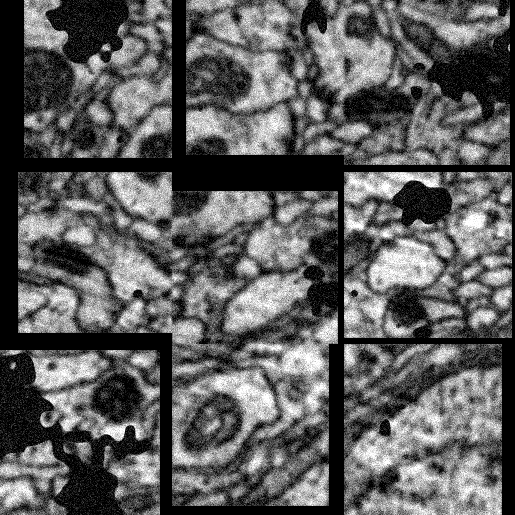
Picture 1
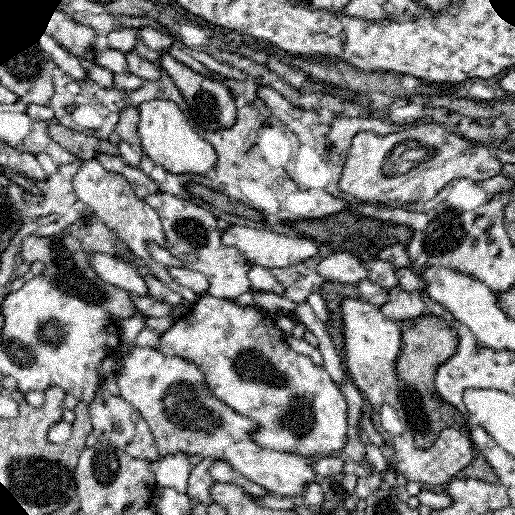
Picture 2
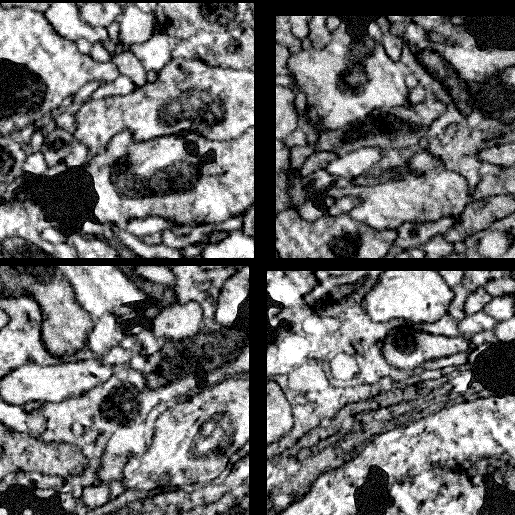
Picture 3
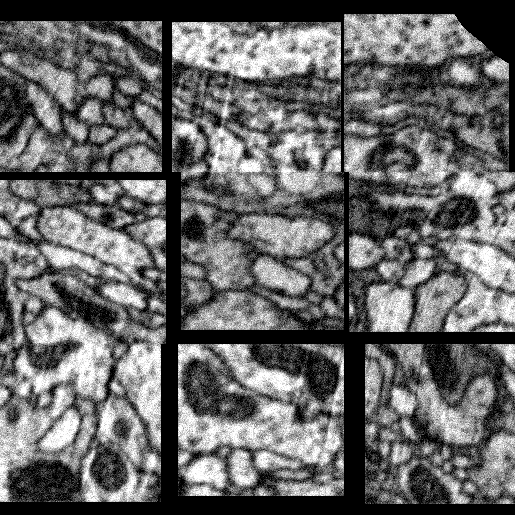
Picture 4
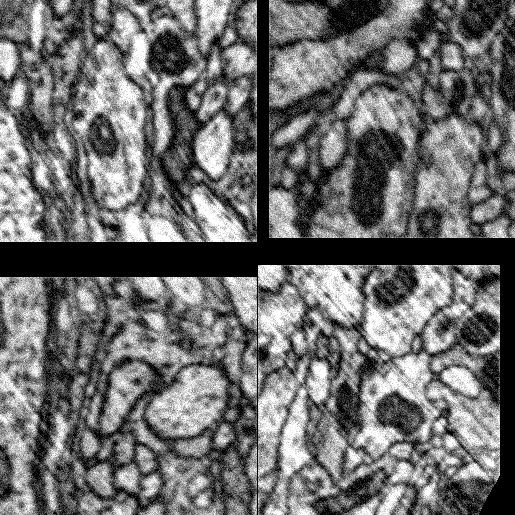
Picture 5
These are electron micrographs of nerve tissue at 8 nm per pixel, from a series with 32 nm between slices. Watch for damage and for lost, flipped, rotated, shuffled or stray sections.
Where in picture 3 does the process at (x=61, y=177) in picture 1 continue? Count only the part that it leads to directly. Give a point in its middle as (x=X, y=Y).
(x=37, y=162)

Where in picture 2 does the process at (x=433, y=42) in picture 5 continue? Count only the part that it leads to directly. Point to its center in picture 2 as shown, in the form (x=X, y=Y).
(x=377, y=459)

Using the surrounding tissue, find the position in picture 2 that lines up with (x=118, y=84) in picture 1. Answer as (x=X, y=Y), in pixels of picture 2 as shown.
(x=271, y=489)

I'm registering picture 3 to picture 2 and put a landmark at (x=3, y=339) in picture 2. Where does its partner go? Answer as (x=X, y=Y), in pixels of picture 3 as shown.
(x=382, y=46)

